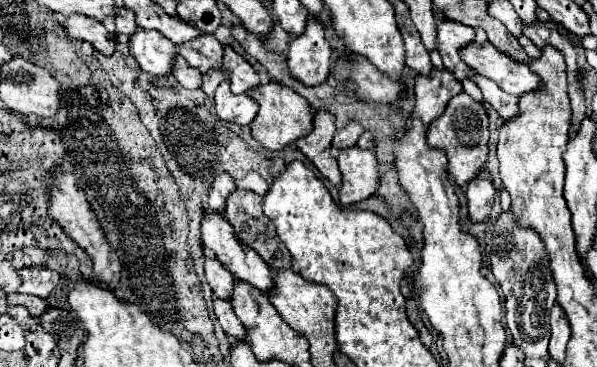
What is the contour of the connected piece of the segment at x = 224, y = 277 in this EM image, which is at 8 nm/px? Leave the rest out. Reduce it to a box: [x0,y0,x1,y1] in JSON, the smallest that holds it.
[206,257,236,301]

